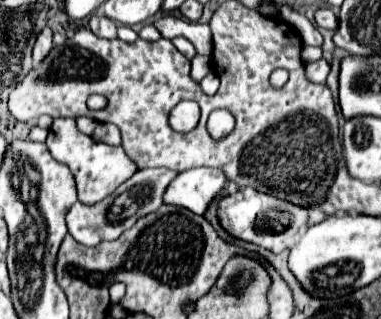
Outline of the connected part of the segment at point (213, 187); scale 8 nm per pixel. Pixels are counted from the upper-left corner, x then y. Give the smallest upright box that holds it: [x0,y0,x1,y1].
[163,167,225,215]

